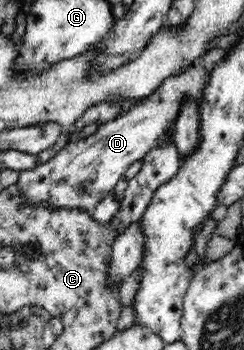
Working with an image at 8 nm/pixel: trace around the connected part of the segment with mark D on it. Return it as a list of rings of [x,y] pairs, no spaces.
[[[218,47],[211,50],[182,74],[167,78],[152,94],[131,106],[128,112],[101,124],[92,135],[67,143],[45,164],[33,170],[21,171],[17,184],[27,197],[27,203],[43,201],[57,207],[81,206],[93,212],[100,196],[113,189],[134,162],[143,160],[149,150],[163,148],[163,136],[174,134],[175,120],[190,99],[197,111],[201,111],[205,86],[209,84],[214,69],[227,58],[228,50]]]

